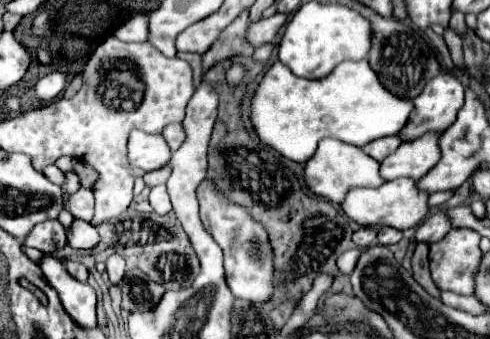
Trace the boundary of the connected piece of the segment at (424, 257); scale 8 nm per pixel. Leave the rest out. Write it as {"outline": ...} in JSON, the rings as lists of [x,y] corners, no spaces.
{"outline":[[[424,241],[416,243],[414,255],[412,255],[412,275],[432,297],[440,299],[440,289],[434,285],[428,271],[428,245],[424,245]]]}

